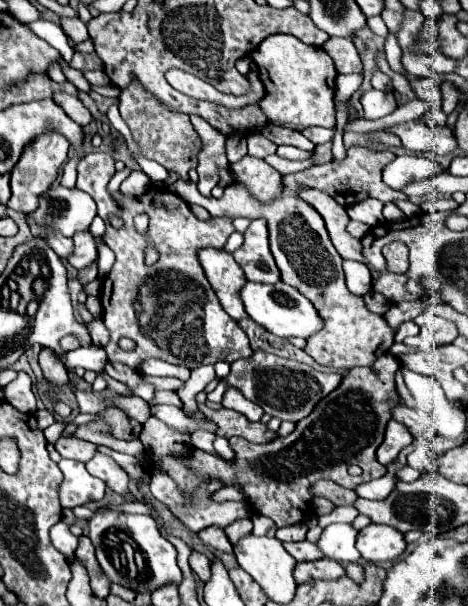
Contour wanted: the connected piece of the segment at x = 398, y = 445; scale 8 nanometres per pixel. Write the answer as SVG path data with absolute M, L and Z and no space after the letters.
M389 420L387 424L387 432L385 432L385 440L377 450L377 460L387 466L389 462L393 462L397 458L397 454L407 448L413 442L411 432L407 432L403 428L403 424L399 424L397 420Z

